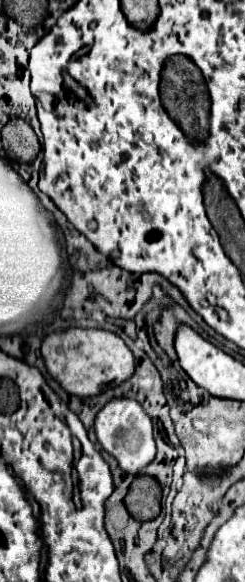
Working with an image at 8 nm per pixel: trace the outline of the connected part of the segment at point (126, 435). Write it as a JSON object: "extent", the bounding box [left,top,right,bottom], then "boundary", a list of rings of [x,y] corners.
{"extent":[95,397,157,475],"boundary":[[[127,397],[111,399],[95,417],[95,433],[101,447],[117,459],[119,467],[125,473],[141,475],[145,467],[155,459],[157,449],[155,449],[155,439],[153,439],[153,425],[137,401],[131,401]]]}

